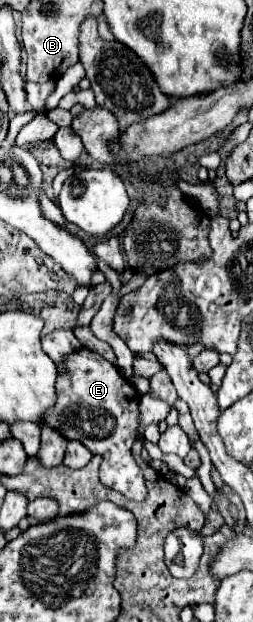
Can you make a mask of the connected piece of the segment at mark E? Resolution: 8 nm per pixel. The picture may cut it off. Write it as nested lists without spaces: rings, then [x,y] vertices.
[[[85,347],[69,355],[67,375],[57,377],[57,403],[45,413],[43,423],[59,429],[67,439],[81,441],[91,453],[103,455],[101,481],[123,493],[127,499],[145,499],[143,472],[131,455],[139,427],[141,393],[121,371],[95,351]]]

